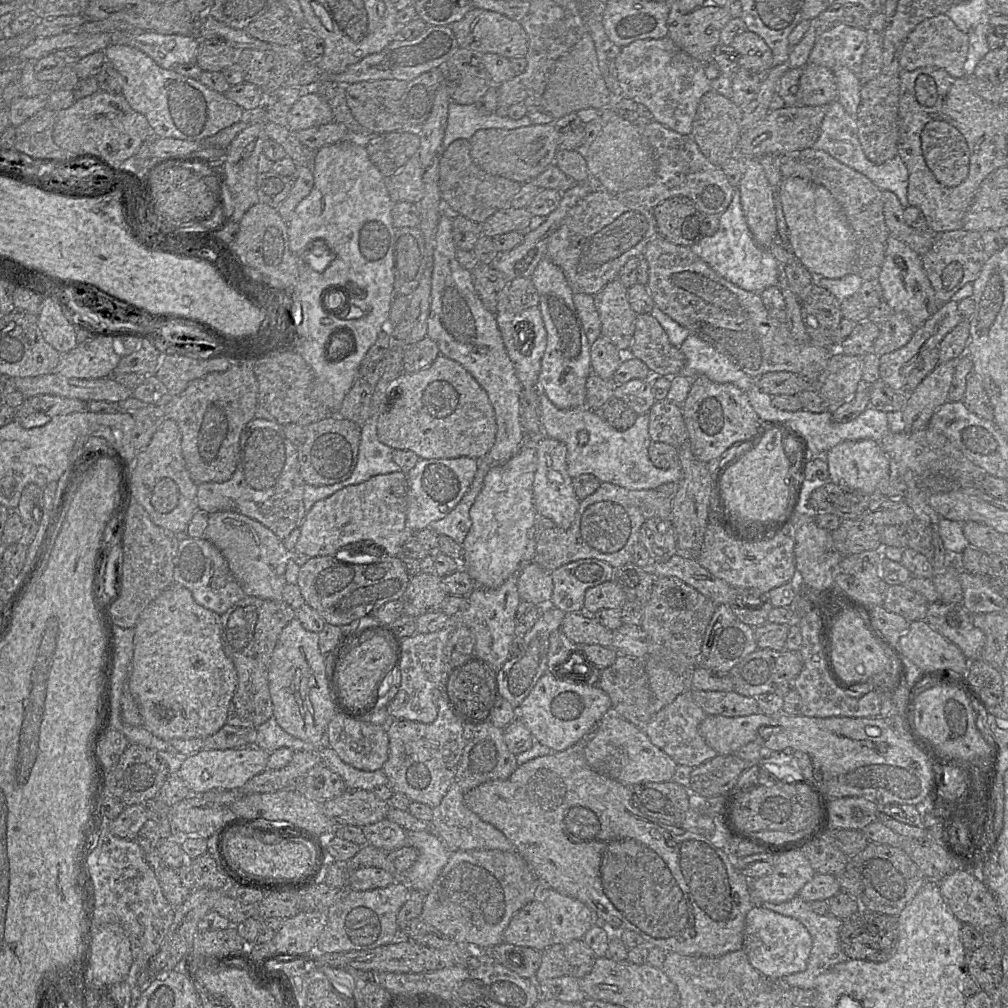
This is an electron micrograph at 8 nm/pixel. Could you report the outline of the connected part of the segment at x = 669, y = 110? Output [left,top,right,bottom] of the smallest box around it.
[615,36,711,134]

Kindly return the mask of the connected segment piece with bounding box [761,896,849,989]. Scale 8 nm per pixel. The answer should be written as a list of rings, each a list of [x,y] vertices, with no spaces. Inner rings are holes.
[[[799,896],[781,902],[781,903],[769,903],[764,902],[761,904],[762,907],[769,910],[775,911],[781,915],[789,916],[795,918],[807,929],[812,939],[812,948],[808,958],[806,968],[801,972],[796,972],[784,976],[782,979],[790,986],[799,987],[799,988],[813,988],[816,978],[833,967],[838,963],[847,961],[849,958],[842,951],[839,944],[839,932],[842,927],[843,920],[836,918],[832,915],[821,916],[816,914],[809,905],[809,902],[805,902]]]

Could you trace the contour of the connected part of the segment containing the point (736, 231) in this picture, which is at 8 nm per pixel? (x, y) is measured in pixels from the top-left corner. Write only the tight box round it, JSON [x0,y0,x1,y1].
[690,189,783,294]

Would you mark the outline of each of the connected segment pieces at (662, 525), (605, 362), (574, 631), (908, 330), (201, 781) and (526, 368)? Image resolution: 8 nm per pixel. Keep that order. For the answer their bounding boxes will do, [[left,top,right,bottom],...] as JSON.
[[639,517,678,562],[590,336,633,380],[559,612,613,647],[872,312,915,356],[177,745,270,795],[462,306,547,589]]

